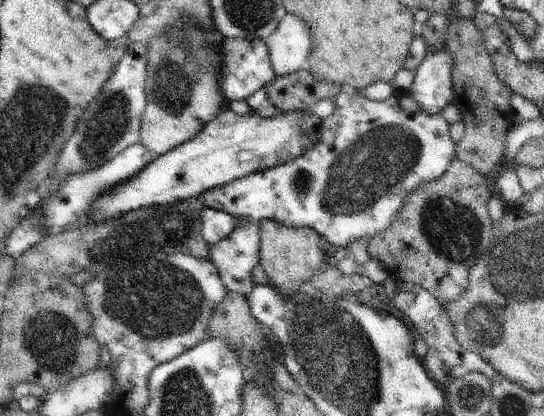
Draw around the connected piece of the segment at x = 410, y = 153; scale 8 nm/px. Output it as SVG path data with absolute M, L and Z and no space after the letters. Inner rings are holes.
M340 91L332 100L335 104L334 112L322 121L319 139L312 150L309 150L306 154L303 154L292 162L250 174L250 176L245 176L236 181L229 182L228 185L209 190L202 195L204 204L237 218L237 225L226 238L216 244L207 245L207 258L212 261L212 264L216 265L216 268L219 270L222 284L226 287L227 291L240 293L246 297L255 287L251 279L251 272L258 263L258 234L259 224L262 219L274 219L290 228L308 227L314 229L320 236L326 238L332 246L346 247L347 244L353 240L370 240L375 234L384 230L392 222L394 213L400 210L406 197L413 190L416 190L419 186L425 185L427 182L438 180L438 178L448 170L451 162L456 158L457 146L450 136L449 124L442 118L441 113L428 114L425 110L422 110L422 107L414 107L412 96L409 92L395 91L392 93L392 96L389 96L386 100L375 101L362 96L362 93L359 93L359 91L355 91L353 94Z

